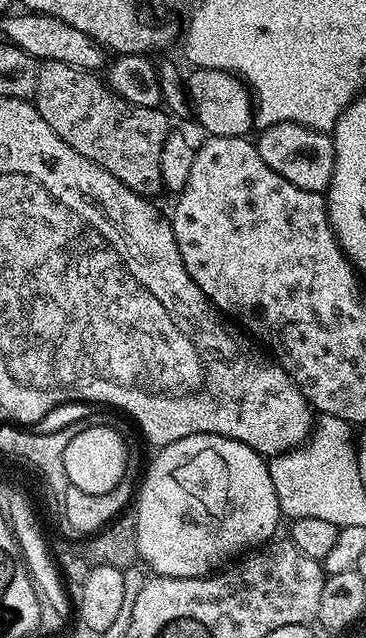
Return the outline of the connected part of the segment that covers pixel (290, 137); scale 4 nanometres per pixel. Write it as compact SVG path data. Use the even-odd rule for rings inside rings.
M289 121L283 125L273 125L262 129L256 137L260 159L276 171L288 183L304 191L325 194L330 185L330 176L334 170L334 139L329 132L321 129L309 129Z

